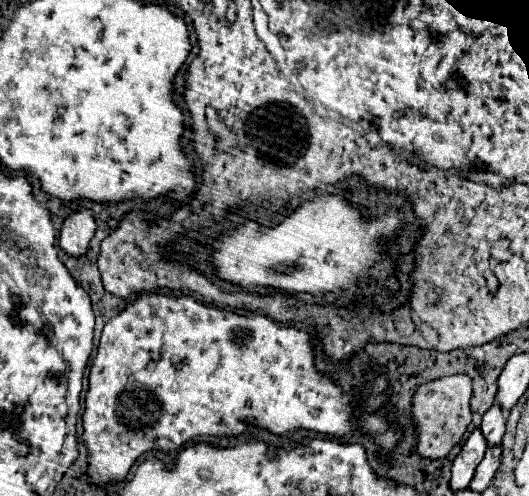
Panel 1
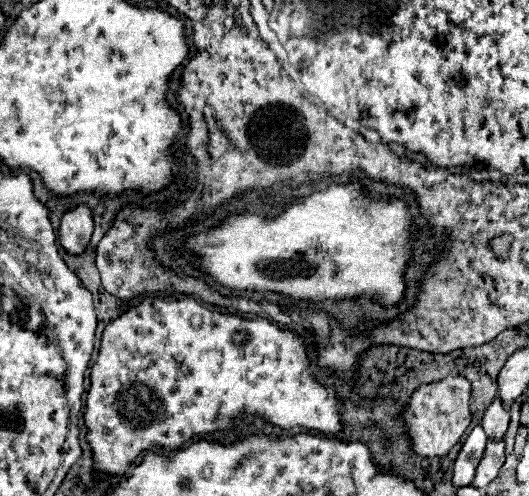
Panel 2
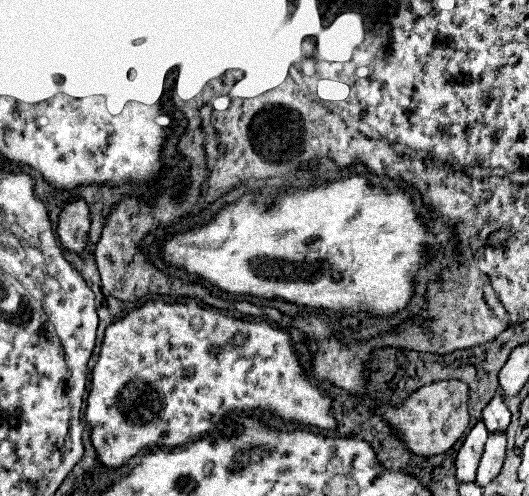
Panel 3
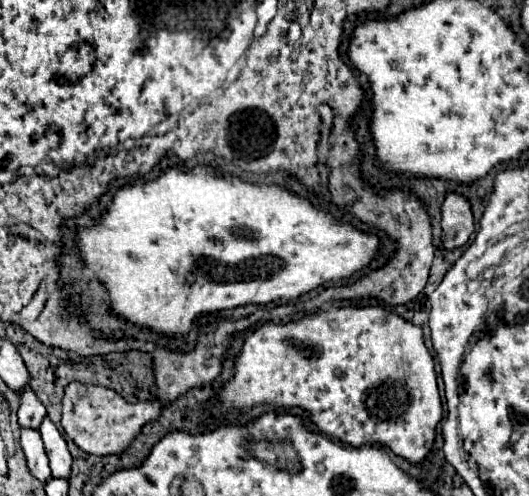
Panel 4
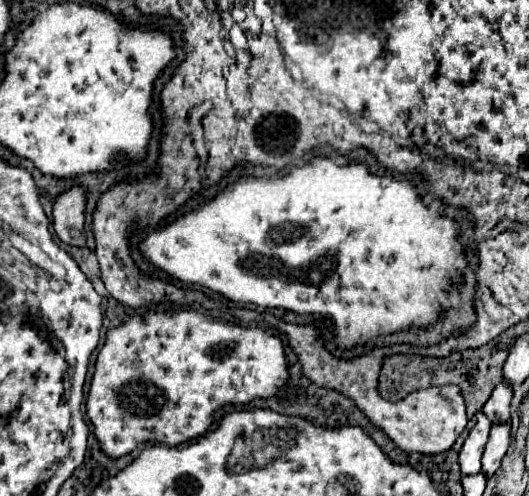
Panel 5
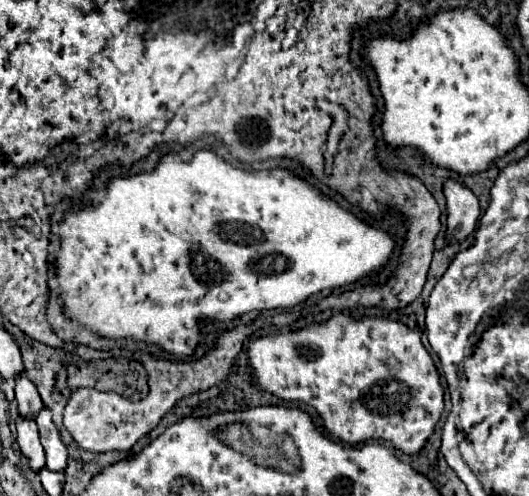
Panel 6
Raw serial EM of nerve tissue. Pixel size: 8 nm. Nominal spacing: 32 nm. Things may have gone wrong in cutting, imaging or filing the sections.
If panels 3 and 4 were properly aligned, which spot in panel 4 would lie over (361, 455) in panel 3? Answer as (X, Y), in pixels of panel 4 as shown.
(167, 455)

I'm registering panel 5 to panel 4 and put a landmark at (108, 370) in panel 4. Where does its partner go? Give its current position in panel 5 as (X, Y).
(420, 370)

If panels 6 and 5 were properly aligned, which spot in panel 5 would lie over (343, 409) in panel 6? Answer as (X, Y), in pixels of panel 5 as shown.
(185, 409)

